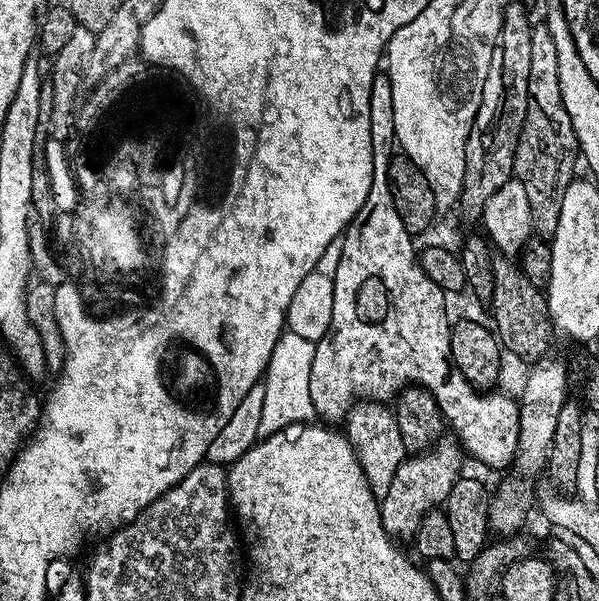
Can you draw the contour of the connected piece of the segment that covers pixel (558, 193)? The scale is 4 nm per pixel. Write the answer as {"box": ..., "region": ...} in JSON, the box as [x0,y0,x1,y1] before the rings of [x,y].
{"box":[514,25,578,236],"region":[[[536,25],[530,33],[528,108],[514,157],[514,175],[522,189],[526,189],[530,217],[536,215],[532,229],[534,232],[540,227],[535,233],[537,236],[541,231],[555,233],[552,227],[558,226],[563,193],[577,174],[576,159],[578,163],[574,125],[570,125],[570,113],[566,113],[566,105],[562,105],[562,85],[558,85],[558,48],[554,46],[554,37],[550,37],[547,25]]]}

